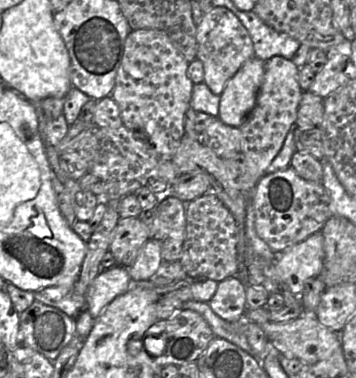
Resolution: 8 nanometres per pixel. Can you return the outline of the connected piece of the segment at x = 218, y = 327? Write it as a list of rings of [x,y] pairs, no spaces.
[[[189,300],[184,302],[184,309],[193,310],[199,313],[209,324],[214,337],[225,339],[245,352],[252,354],[252,348],[250,347],[246,336],[238,332],[231,323],[228,323],[217,316],[207,302]]]

